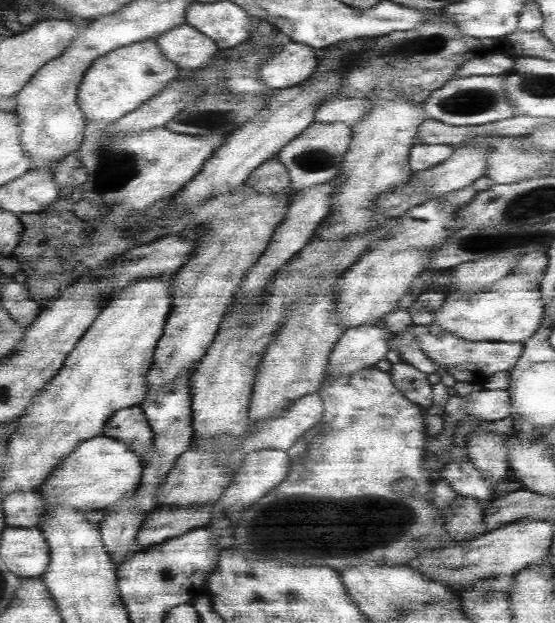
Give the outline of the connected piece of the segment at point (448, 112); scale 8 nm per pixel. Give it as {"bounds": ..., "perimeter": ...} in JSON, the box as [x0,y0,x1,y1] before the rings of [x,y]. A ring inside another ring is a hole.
{"bounds":[423,75,515,127],"perimeter":[[[469,75],[469,77],[455,77],[453,81],[445,83],[445,87],[433,91],[425,101],[423,109],[429,119],[437,123],[445,123],[451,127],[473,127],[473,125],[487,125],[487,123],[501,123],[505,119],[515,117],[511,111],[505,91],[501,89],[505,75]]]}

